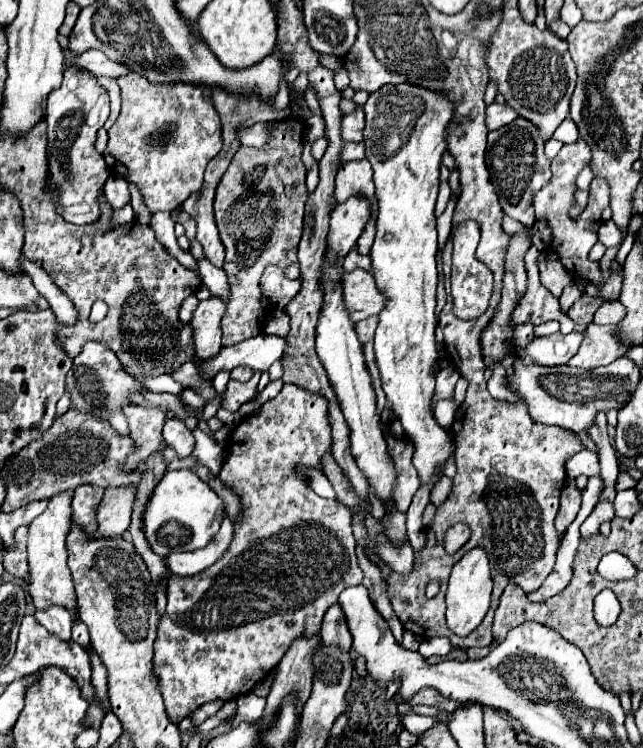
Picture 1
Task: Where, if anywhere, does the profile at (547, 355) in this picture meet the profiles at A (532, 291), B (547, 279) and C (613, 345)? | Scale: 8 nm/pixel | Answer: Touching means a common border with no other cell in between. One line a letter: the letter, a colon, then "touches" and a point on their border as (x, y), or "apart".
A: touches (566, 333)
B: apart
C: touches (578, 349)

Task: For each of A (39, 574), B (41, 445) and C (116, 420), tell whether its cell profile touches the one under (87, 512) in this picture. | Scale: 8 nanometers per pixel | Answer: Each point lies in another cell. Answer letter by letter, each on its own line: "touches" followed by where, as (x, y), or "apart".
A: touches (70, 505)
B: touches (92, 484)
C: apart

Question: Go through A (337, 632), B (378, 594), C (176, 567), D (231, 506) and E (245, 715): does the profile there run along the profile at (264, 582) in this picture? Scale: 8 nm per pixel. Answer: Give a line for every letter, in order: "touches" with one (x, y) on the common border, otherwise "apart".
A: touches (323, 616)
B: touches (358, 563)
C: touches (212, 563)
D: touches (234, 494)
E: touches (242, 695)

